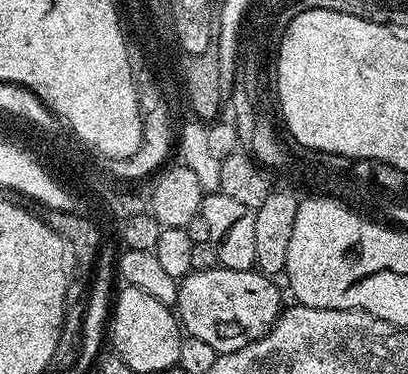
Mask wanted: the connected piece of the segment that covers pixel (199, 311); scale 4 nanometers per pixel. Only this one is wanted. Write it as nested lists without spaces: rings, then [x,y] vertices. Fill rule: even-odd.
[[[220,264],[212,270],[194,270],[180,279],[175,313],[184,333],[204,340],[218,354],[243,348],[249,339],[262,338],[277,323],[283,303],[272,277],[260,270],[232,270]]]

